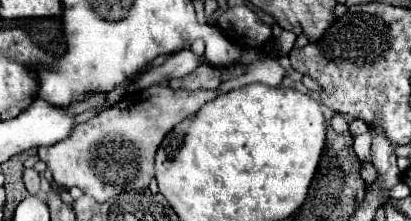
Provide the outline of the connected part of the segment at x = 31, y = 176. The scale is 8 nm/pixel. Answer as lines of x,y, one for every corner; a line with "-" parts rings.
32,168
24,170
24,184
26,184
30,194
36,194
38,188
40,188
40,174
36,170
32,170

